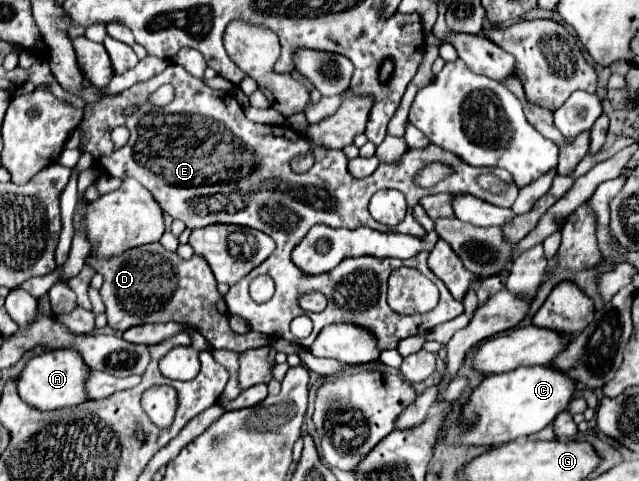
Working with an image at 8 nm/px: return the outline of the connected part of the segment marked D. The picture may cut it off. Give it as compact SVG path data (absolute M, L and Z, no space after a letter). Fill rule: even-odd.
M148 243L114 257L88 257L86 263L104 277L100 295L106 305L108 325L114 331L126 331L144 323L176 321L196 325L212 349L244 353L270 345L270 337L262 333L248 331L246 335L238 335L230 329L224 297L218 293L214 273L202 255L192 255L190 261L184 261L178 253L164 249L160 243Z

